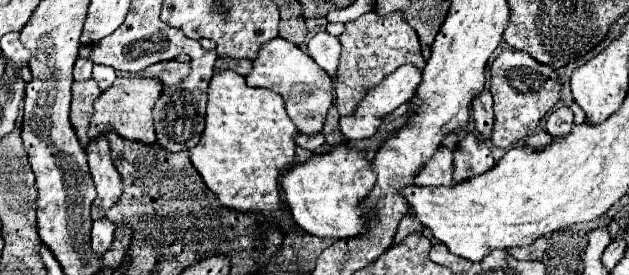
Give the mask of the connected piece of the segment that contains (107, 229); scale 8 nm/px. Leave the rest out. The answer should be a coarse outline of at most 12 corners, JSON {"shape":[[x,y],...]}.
{"shape":[[109,218],[93,222],[91,246],[103,256],[111,242],[115,224]]}

